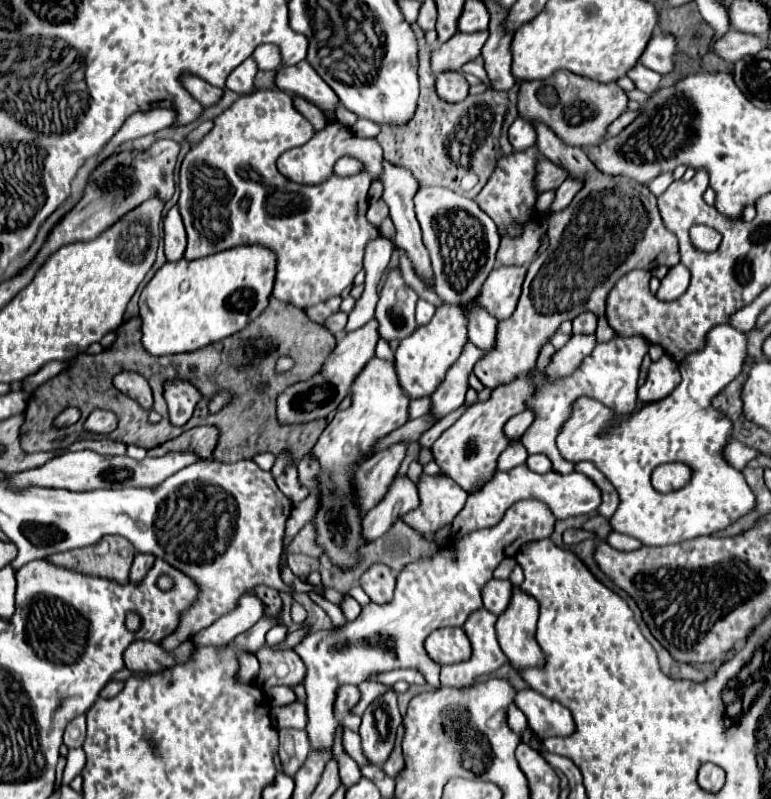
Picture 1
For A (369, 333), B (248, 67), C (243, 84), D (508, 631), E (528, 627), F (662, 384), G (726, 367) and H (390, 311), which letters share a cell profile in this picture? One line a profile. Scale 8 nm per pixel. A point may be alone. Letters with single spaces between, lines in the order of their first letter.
A
B C
D E
F
G
H

